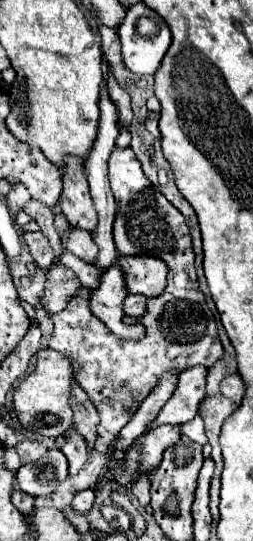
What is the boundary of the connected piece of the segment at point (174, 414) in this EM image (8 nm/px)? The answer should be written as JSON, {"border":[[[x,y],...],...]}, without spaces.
{"border":[[[193,366],[191,370],[183,370],[173,396],[165,402],[157,418],[151,422],[149,430],[161,424],[185,424],[193,420],[197,414],[199,402],[203,398],[205,376],[207,376],[207,370],[203,370],[203,366]]]}

